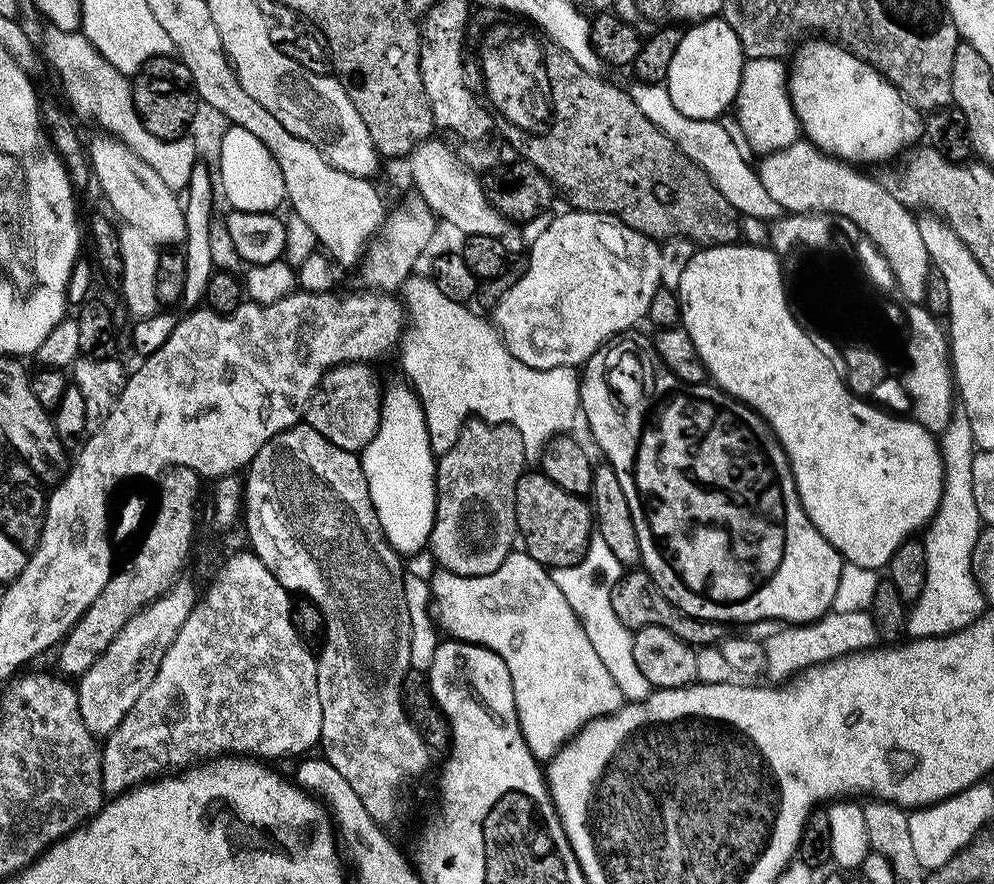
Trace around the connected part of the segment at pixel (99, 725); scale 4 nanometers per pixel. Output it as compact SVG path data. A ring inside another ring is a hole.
M185 578L177 579L168 591L152 604L147 604L110 642L110 646L79 677L76 693L78 706L82 714L82 722L97 738L107 737L108 733L120 725L128 711L142 698L142 690L150 686L154 674L158 674L158 666L162 666L162 658L166 650L178 638L178 630L182 630L182 622L191 614L192 608L198 601L198 592L190 581Z

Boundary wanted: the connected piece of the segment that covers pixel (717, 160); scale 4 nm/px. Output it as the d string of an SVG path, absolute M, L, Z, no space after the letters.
M636 82L630 88L630 95L633 102L676 144L677 150L684 155L684 159L697 164L707 176L718 186L722 198L730 202L730 206L741 217L753 216L756 220L766 220L772 222L781 215L782 209L774 198L770 198L766 186L762 186L760 173L746 158L738 154L737 147L734 146L733 139L726 134L720 125L719 119L714 120L695 120L686 118L682 110L674 106L670 98L667 87L663 83L649 84Z

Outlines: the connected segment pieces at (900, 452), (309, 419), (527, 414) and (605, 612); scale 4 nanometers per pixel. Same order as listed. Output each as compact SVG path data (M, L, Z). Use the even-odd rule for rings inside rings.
M737 242L701 247L694 254L694 258L690 258L686 270L682 270L678 289L678 297L682 305L682 326L690 334L690 342L694 342L694 350L698 350L704 363L705 373L710 377L711 383L721 392L735 396L743 404L759 412L780 441L780 445L784 447L802 506L810 522L822 534L822 538L826 538L826 542L830 542L830 546L834 546L834 550L838 550L847 563L880 570L907 540L913 539L917 533L927 529L937 519L936 511L941 504L940 499L944 489L944 459L940 457L940 446L937 437L917 424L915 420L893 414L875 403L848 396L850 390L844 385L843 379L837 377L838 370L834 370L829 365L829 361L813 347L815 341L806 334L802 334L802 329L796 321L795 311L790 307L789 293L786 290L784 293L784 276L780 273L780 260L781 257L768 246L755 248L752 244Z
M371 363L339 364L334 366L312 392L304 409L303 423L309 424L322 438L334 442L347 452L357 454L372 441L380 425L381 393L376 392L376 372Z
M413 274L409 276L408 281L406 281L402 289L402 300L406 305L406 320L408 325L402 337L402 341L398 346L400 368L404 371L405 377L403 376L403 379L407 381L412 391L416 393L416 397L420 400L420 405L422 406L426 420L426 430L430 436L430 446L437 457L444 456L446 450L450 450L454 446L454 442L460 433L460 427L464 425L465 420L469 418L479 418L485 420L488 424L509 424L510 426L514 426L514 430L518 430L518 434L522 434L525 461L536 462L539 461L540 455L544 453L544 448L549 442L551 442L554 437L567 433L569 429L571 429L568 427L575 422L576 416L578 420L578 413L580 412L580 376L575 367L531 368L522 362L518 362L518 358L514 358L514 354L510 354L510 350L504 345L503 340L500 339L500 333L496 331L495 327L493 327L487 319L484 321L482 317L475 316L475 314L480 314L473 311L471 307L468 309L468 306L446 298L446 294L442 294L442 290L438 290L436 283L427 275L419 276L419 274Z
M593 535L584 549L584 556L577 564L553 568L551 573L554 586L558 586L566 602L570 602L570 610L574 610L582 630L586 630L586 638L590 638L590 646L594 646L602 666L606 666L610 678L614 678L618 690L622 690L625 701L644 700L654 689L634 663L633 629L618 622L618 614L614 614L614 606L610 606L610 594L622 575L622 565L618 558L614 558L610 546L606 546L602 537Z

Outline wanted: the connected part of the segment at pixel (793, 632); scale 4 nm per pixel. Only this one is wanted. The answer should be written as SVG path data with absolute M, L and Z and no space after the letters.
M829 611L824 613L819 620L805 625L789 625L781 627L767 638L763 639L765 675L769 676L769 681L781 683L791 679L796 673L812 668L814 665L824 664L834 657L844 656L848 652L864 651L867 648L875 647L880 640L876 621L869 611L854 611L853 613L839 613Z

